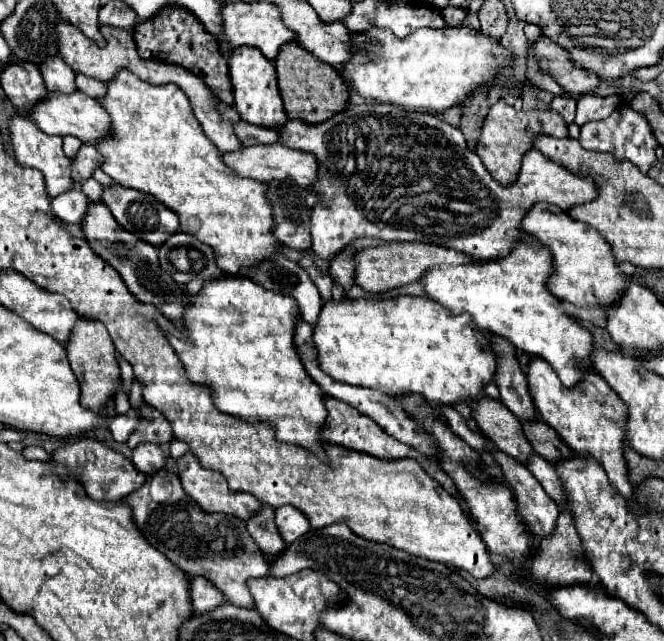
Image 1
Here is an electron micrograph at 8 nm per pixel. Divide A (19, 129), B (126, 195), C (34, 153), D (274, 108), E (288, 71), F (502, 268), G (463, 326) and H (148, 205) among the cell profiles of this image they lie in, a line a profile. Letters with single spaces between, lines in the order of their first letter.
A C
B H
D
E
F
G

